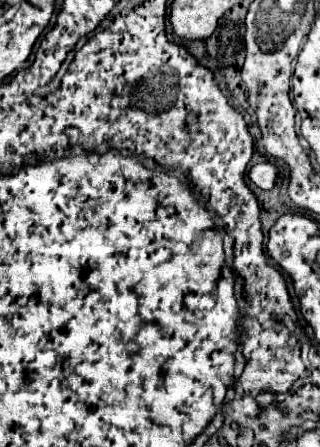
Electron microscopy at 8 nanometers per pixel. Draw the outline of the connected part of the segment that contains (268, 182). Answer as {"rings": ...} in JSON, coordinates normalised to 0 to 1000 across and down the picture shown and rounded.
{"rings":[[[816,362],[816,367],[797,367],[784,380],[778,380],[778,403],[809,421],[809,425],[847,425],[866,407],[866,394],[872,394],[872,380],[866,371],[841,367],[841,362]]]}

